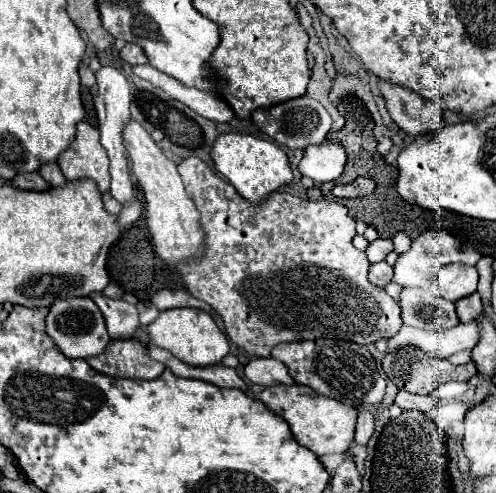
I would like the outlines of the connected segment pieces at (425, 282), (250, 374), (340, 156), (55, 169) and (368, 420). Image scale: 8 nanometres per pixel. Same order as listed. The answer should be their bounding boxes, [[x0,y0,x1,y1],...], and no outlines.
[[392,229,480,297],[246,359,296,387],[298,141,344,185],[38,163,66,187],[354,411,374,445]]

